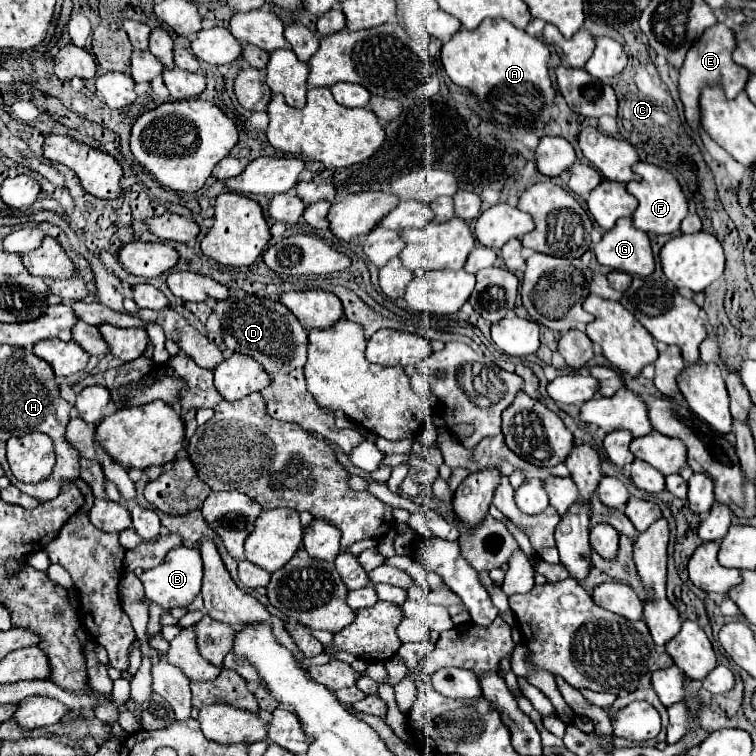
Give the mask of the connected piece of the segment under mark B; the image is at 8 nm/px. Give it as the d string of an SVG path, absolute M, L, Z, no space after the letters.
M177 546L169 550L165 560L157 568L147 570L139 576L139 580L145 586L145 596L169 610L175 606L189 606L193 598L201 592L201 578L203 578L203 564L199 550L195 546Z

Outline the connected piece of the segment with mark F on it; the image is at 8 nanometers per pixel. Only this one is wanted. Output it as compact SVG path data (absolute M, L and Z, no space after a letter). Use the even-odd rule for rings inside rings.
M641 160L633 166L633 172L641 176L639 182L629 182L627 184L627 192L633 194L639 200L639 206L633 214L635 228L639 228L643 232L653 232L653 234L677 232L679 224L687 216L687 208L689 208L687 196L681 190L681 184L677 182L677 178L671 172L667 172L665 168L659 168L655 164L641 162Z

